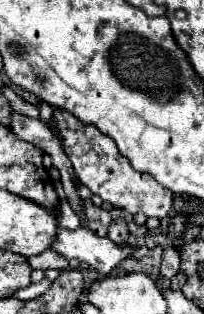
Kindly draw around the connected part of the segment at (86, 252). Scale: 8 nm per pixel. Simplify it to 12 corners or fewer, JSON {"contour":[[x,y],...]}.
{"contour":[[58,227],[52,251],[108,275],[130,257],[124,247],[90,229]]}

